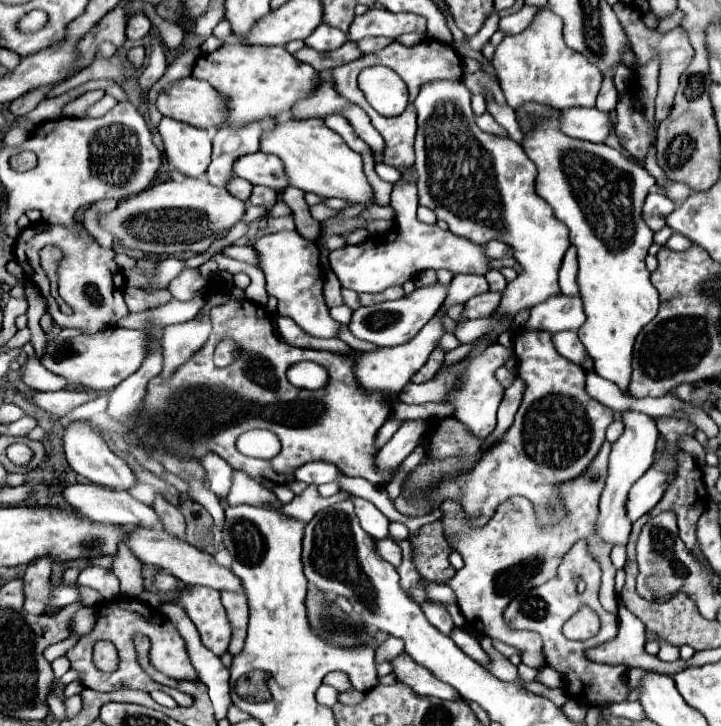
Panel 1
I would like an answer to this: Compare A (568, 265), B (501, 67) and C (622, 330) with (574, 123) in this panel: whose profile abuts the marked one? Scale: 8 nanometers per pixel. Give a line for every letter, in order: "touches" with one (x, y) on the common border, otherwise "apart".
A: apart
B: touches (577, 106)
C: touches (575, 137)

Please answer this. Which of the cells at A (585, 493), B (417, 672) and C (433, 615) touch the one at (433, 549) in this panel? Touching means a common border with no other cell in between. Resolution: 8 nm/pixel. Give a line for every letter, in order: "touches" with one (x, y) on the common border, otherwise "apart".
A: touches (446, 537)
B: apart
C: apart

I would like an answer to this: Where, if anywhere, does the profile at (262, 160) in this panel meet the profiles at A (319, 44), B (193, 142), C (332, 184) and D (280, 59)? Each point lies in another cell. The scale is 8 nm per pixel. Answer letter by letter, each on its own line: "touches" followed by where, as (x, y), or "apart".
A: apart
B: apart
C: touches (281, 161)
D: apart

